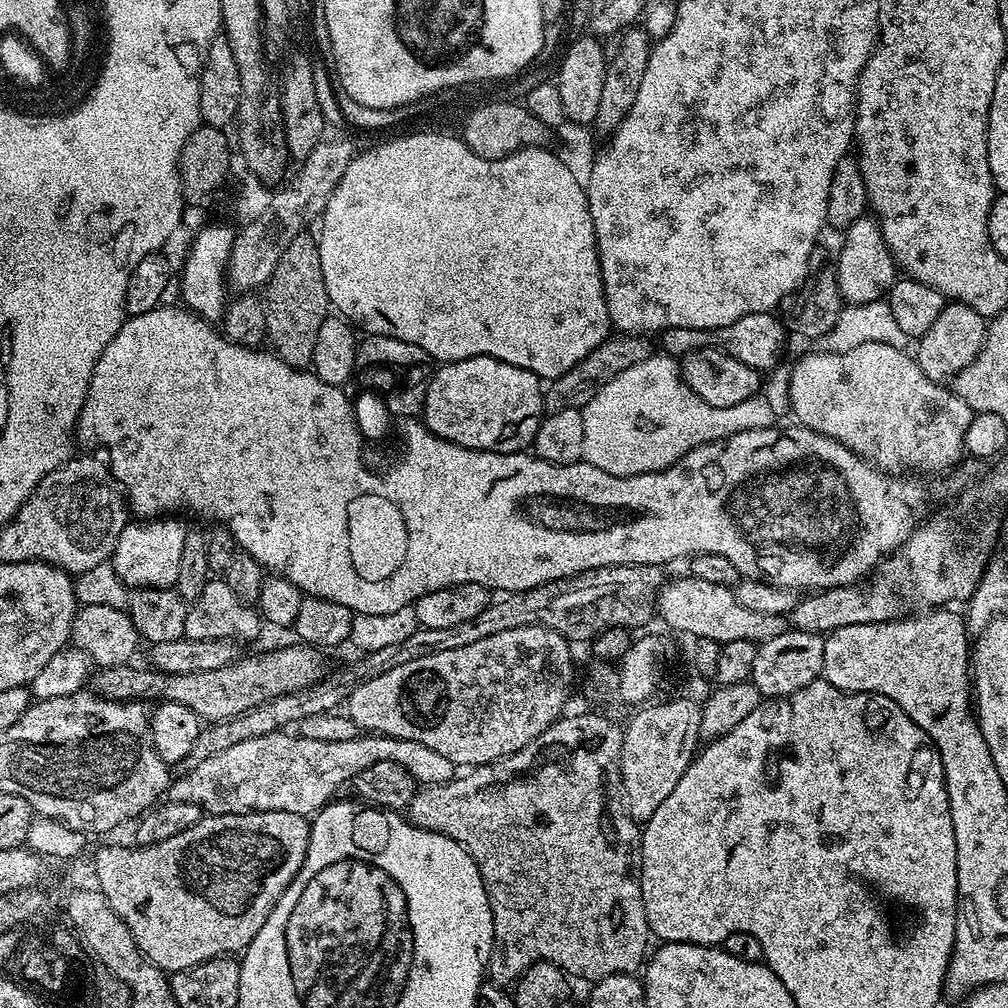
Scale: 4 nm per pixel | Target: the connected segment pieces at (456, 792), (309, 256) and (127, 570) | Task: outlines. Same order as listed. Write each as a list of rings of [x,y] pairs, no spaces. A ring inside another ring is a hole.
[[[596,712],[582,713],[582,724],[574,722],[570,716],[565,715],[562,720],[563,724],[571,725],[571,729],[568,732],[569,752],[561,760],[548,760],[538,765],[533,772],[516,776],[513,780],[504,780],[499,767],[482,764],[465,771],[468,772],[465,776],[457,775],[441,784],[421,787],[406,809],[412,823],[419,828],[443,832],[458,843],[462,840],[476,840],[481,836],[481,816],[484,820],[508,820],[507,835],[515,840],[532,840],[532,844],[544,852],[544,860],[550,860],[550,854],[554,852],[558,854],[554,860],[564,862],[566,848],[566,864],[548,866],[544,876],[520,872],[520,868],[484,868],[482,876],[494,922],[492,953],[486,972],[491,983],[497,986],[511,985],[520,979],[531,964],[537,964],[539,960],[557,964],[569,977],[581,976],[587,982],[623,972],[636,974],[641,971],[649,951],[650,933],[638,875],[642,828],[628,812],[624,783],[620,780],[617,750],[622,746],[624,733],[621,725],[616,725]]]
[[[302,234],[286,246],[274,274],[266,285],[266,322],[269,341],[273,340],[276,355],[281,356],[291,368],[307,369],[314,358],[314,346],[318,343],[318,326],[330,314],[326,278],[322,278],[320,245],[315,235]]]
[[[168,514],[163,518],[144,518],[139,522],[129,522],[118,534],[118,546],[114,546],[110,557],[113,570],[128,590],[138,588],[170,588],[178,582],[178,569],[182,559],[182,546],[186,546],[186,534],[189,525],[184,525],[180,518]]]

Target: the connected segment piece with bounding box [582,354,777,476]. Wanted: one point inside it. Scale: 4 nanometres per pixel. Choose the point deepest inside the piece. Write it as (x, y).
(643, 421)

